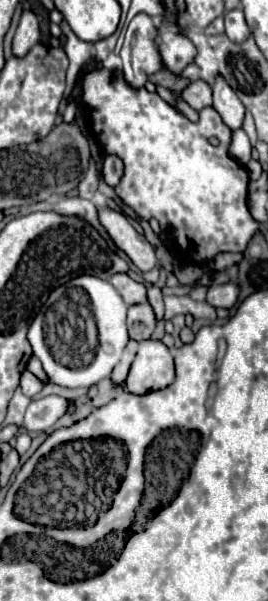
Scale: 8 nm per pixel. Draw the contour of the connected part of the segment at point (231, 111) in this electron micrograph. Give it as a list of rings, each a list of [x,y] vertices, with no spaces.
[[[217,77],[215,85],[213,85],[213,107],[217,109],[217,113],[221,115],[223,123],[229,129],[235,131],[235,129],[243,127],[245,107],[239,101],[239,97],[233,93],[233,89],[221,77]]]

